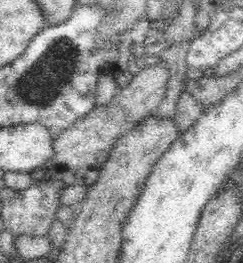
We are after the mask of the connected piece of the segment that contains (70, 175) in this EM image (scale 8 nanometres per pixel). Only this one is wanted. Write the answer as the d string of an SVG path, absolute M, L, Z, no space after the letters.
M161 60L155 65L140 66L127 73L126 82L119 86L115 95L104 104L94 108L67 127L56 132L56 155L51 162L33 171L34 182L57 183L68 186L91 187L97 180L99 171L106 165L113 149L123 135L143 125L145 121L156 118L156 110L163 102L167 83L171 79L171 64Z

